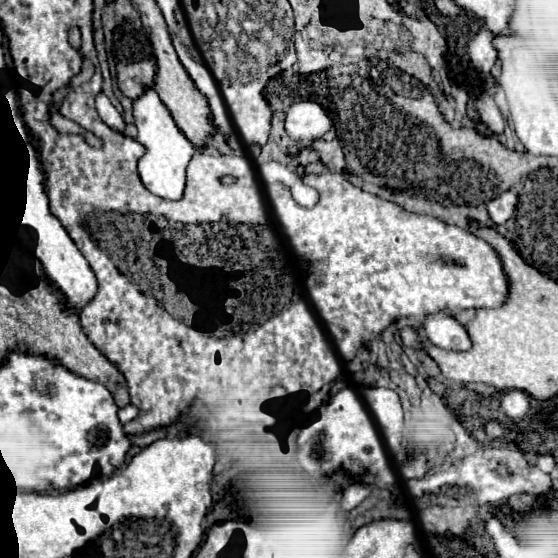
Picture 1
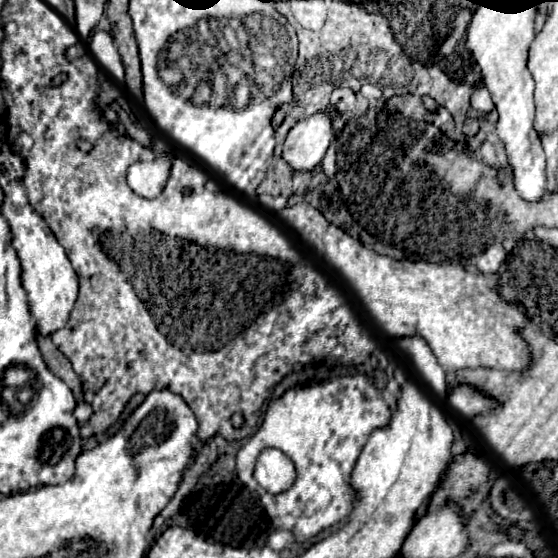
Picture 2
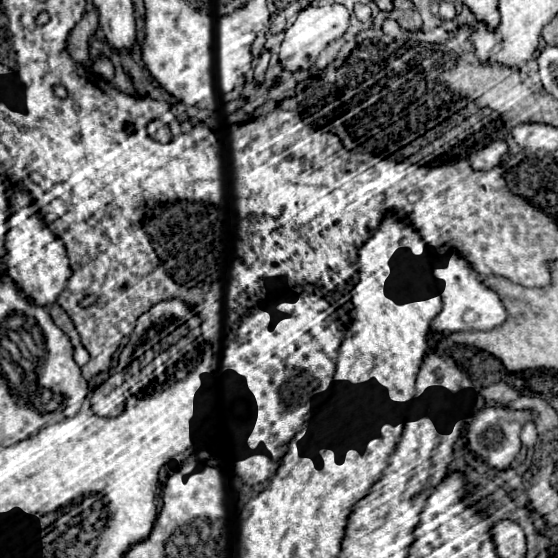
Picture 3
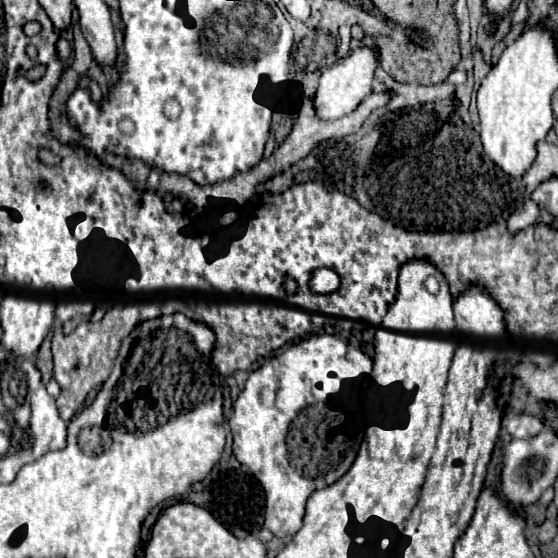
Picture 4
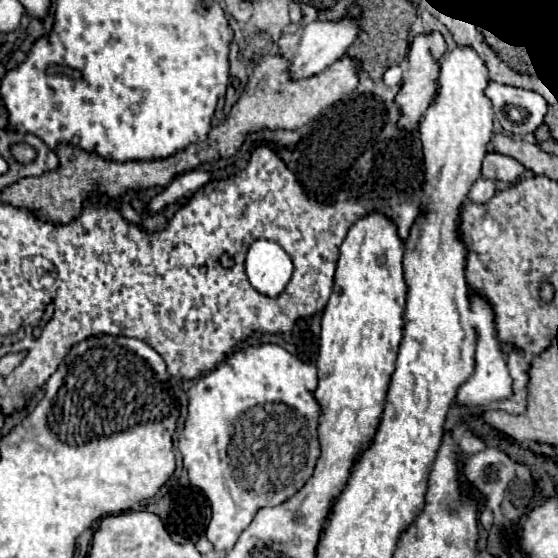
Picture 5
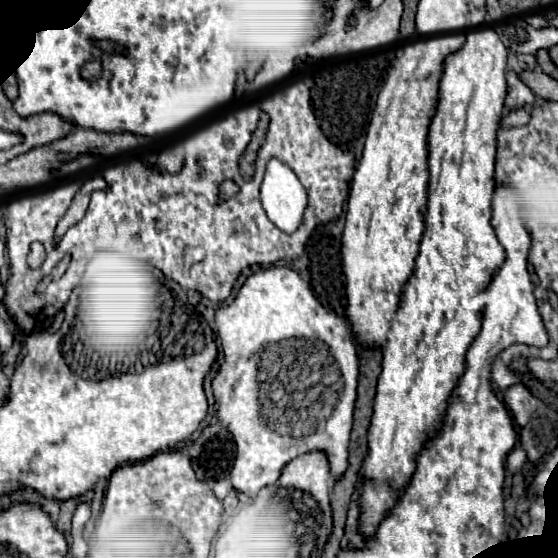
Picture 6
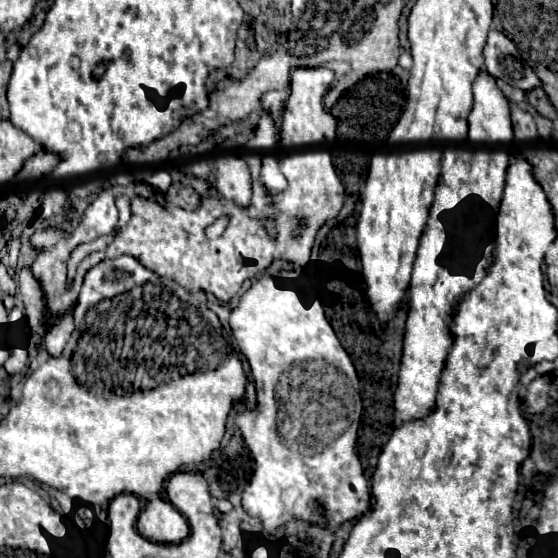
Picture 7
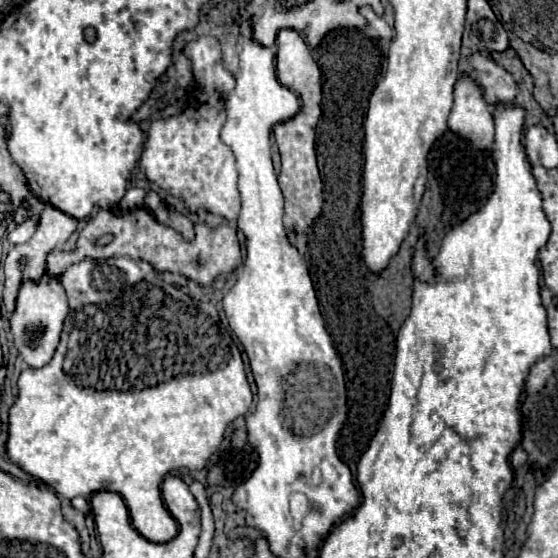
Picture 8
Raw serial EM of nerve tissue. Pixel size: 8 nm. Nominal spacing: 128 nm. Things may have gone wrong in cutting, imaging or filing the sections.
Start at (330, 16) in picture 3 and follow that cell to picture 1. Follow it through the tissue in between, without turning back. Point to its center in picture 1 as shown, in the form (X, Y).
(305, 120)

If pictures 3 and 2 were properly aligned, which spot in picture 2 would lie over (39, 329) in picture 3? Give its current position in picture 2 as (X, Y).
(36, 377)

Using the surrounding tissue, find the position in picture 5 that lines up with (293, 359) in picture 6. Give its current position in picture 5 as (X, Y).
(271, 421)

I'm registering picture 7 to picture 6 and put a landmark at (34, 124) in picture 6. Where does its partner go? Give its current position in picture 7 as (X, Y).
(35, 147)

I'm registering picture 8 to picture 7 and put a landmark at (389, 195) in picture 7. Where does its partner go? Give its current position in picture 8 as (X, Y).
(379, 201)

